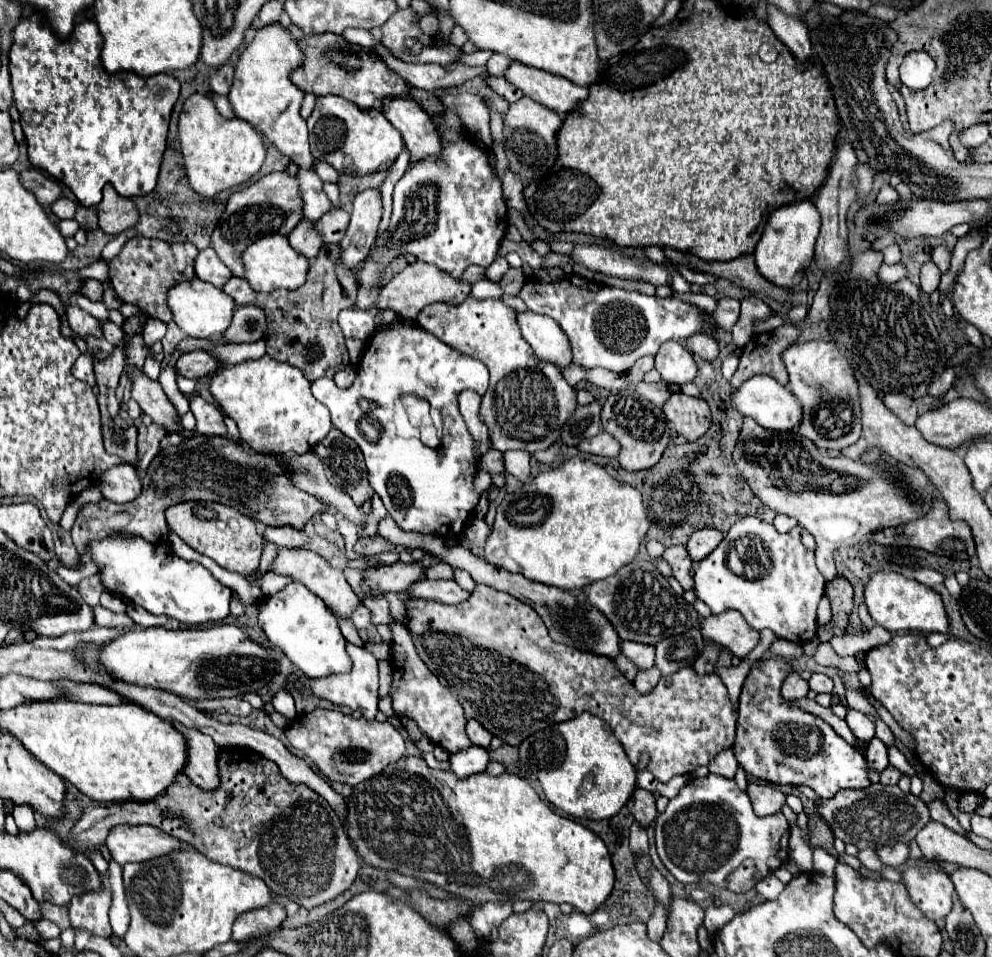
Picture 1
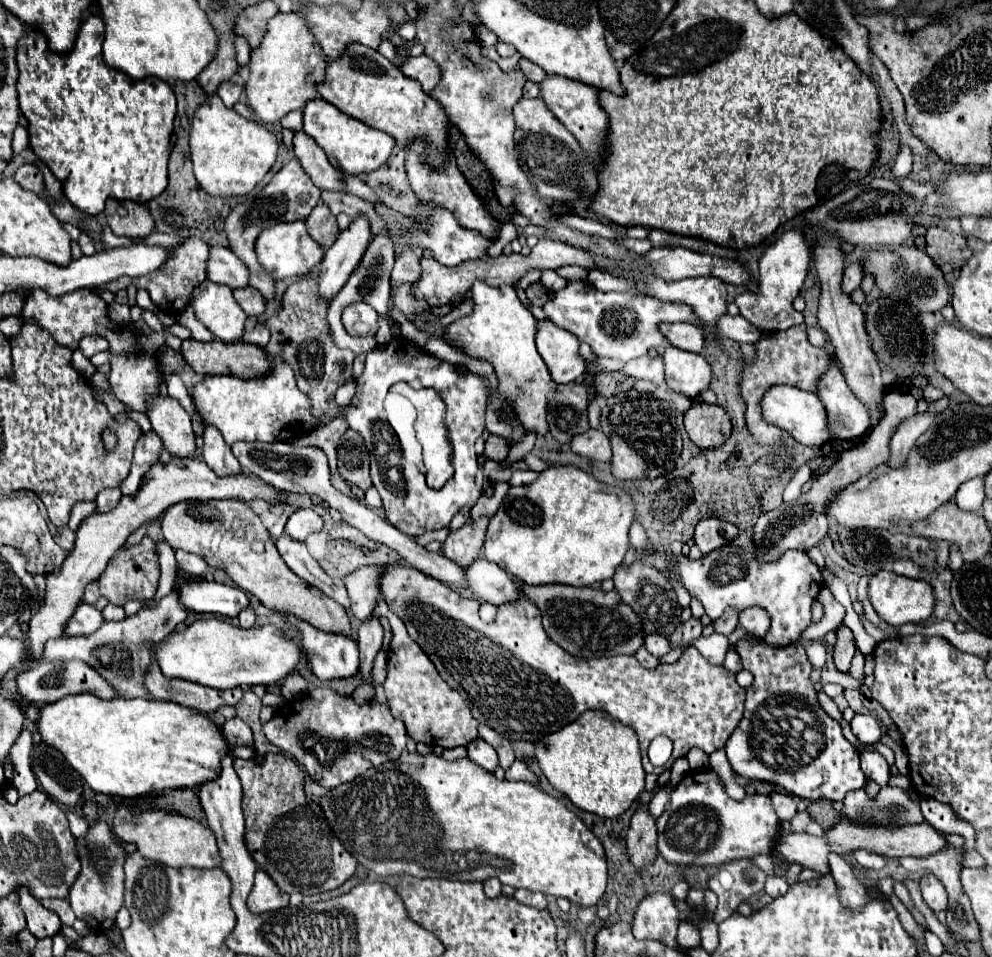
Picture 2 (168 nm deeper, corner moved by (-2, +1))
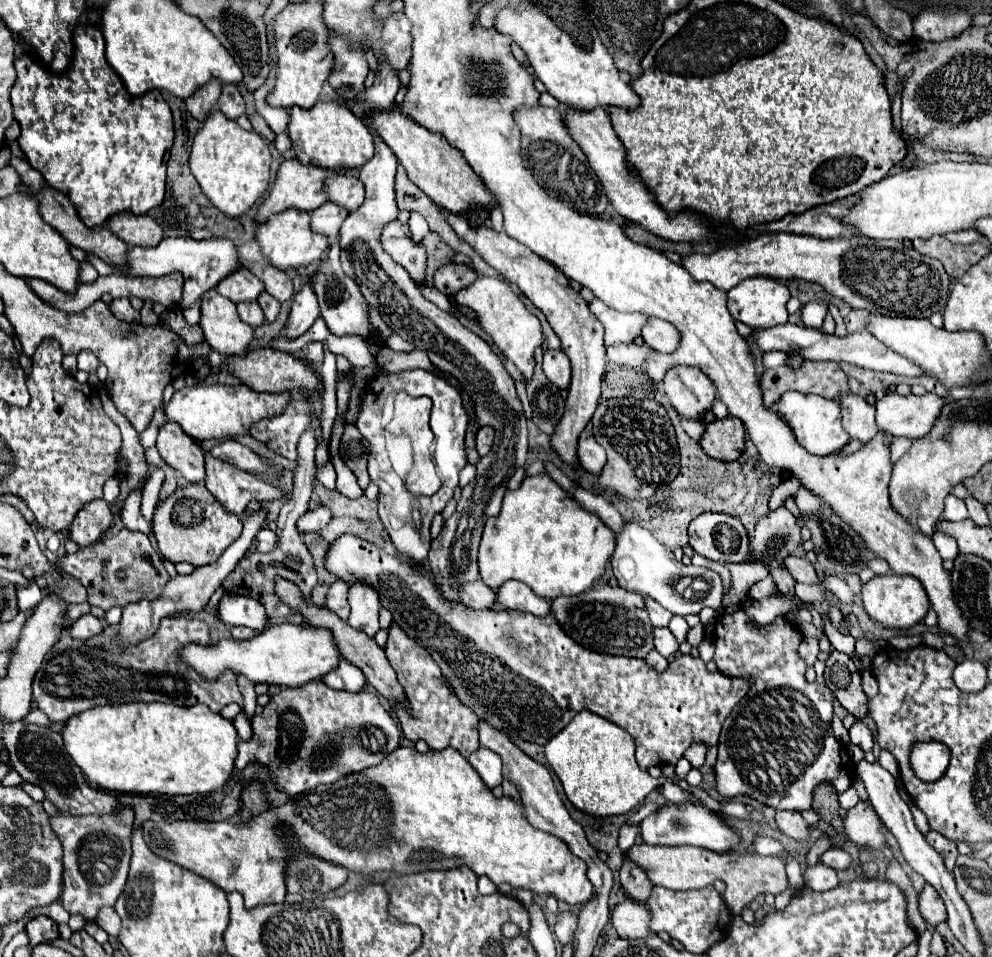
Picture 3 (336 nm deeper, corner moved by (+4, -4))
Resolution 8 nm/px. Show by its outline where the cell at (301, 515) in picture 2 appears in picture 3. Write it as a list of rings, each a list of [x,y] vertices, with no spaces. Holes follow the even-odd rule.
[[[320,504],[316,510],[308,510],[300,520],[298,520],[298,528],[300,532],[314,532],[324,528],[332,518],[332,512],[328,506]]]

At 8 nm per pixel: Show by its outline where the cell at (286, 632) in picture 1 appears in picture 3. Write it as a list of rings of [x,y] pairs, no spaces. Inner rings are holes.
[[[342,660],[342,664],[338,668],[334,668],[334,672],[328,672],[326,678],[322,678],[324,684],[328,684],[334,690],[346,690],[346,692],[362,692],[366,678],[362,674],[360,668],[356,668],[354,664],[350,664],[348,660]]]

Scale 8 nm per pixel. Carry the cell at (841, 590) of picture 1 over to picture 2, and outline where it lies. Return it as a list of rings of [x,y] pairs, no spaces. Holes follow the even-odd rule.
[[[840,625],[836,629],[836,643],[834,643],[834,665],[836,665],[836,669],[846,673],[854,653],[856,653],[854,635],[846,625]]]

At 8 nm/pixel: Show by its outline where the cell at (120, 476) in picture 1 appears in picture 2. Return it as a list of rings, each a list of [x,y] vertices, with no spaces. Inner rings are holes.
[[[108,487],[104,491],[98,493],[96,497],[96,503],[98,503],[98,511],[104,513],[104,511],[110,511],[112,507],[116,507],[122,499],[122,489],[120,487]]]

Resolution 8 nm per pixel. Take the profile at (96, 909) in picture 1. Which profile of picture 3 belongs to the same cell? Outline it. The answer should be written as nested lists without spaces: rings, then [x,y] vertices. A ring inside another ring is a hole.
[[[120,806],[118,816],[72,816],[68,812],[58,810],[50,818],[50,826],[54,834],[60,838],[64,848],[64,888],[62,888],[62,906],[70,914],[82,914],[88,922],[92,922],[100,908],[112,906],[128,878],[130,866],[130,840],[134,826],[134,810],[130,806]]]

